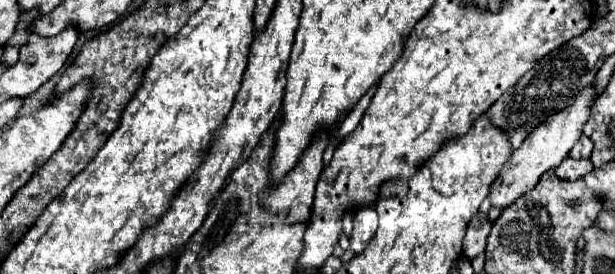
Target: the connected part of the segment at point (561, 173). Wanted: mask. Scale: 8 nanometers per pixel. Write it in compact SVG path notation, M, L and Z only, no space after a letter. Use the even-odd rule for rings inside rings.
M567 156L567 160L563 160L563 164L559 164L555 168L555 174L563 180L581 180L591 170L593 170L591 160L575 160L575 158Z

